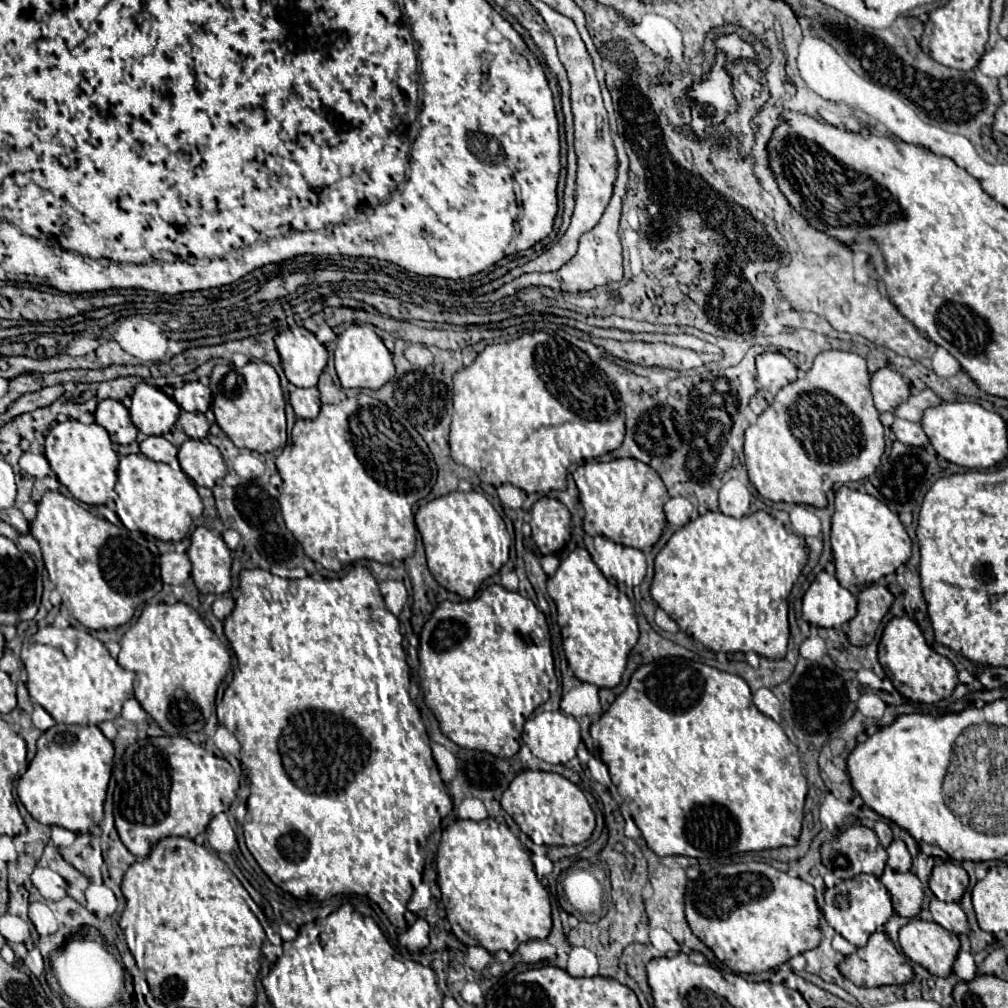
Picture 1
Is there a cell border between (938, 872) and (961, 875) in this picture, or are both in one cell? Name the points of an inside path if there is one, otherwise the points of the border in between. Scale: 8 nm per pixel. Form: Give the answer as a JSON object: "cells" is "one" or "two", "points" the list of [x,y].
{"cells":"one","points":[[946,867]]}

